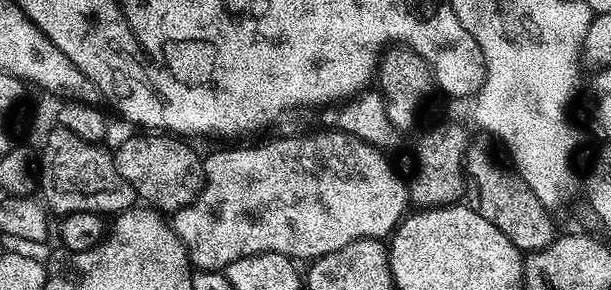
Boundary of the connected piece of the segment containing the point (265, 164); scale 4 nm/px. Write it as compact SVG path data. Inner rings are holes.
M326 129L324 133L281 136L278 137L278 142L261 142L258 146L237 146L234 150L217 150L214 154L204 155L205 187L201 189L201 195L191 204L176 211L171 218L173 231L185 245L190 263L196 269L221 272L225 267L235 264L235 260L243 260L243 256L255 256L256 254L282 254L294 260L302 260L301 258L314 260L329 252L335 252L336 249L343 248L344 245L351 244L353 241L359 241L360 238L385 240L392 235L401 219L406 217L405 205L408 207L411 202L406 179L401 179L397 175L396 168L385 159L384 149L372 146L370 142L364 142L350 134L344 134L342 130Z

